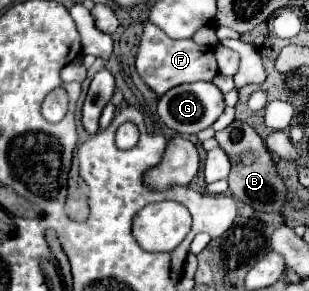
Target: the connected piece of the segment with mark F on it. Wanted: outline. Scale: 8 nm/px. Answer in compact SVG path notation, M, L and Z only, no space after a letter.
M144 22L144 30L142 30L138 52L136 52L136 70L146 82L146 86L152 88L158 96L166 94L170 88L178 84L196 82L196 80L212 80L218 74L212 48L200 46L190 38L172 40L158 26L150 22Z

